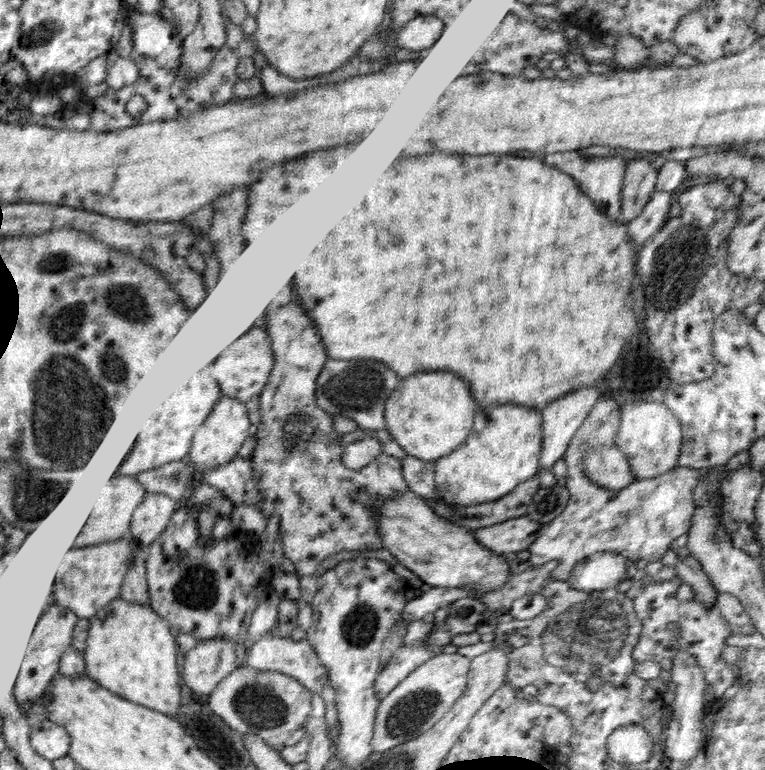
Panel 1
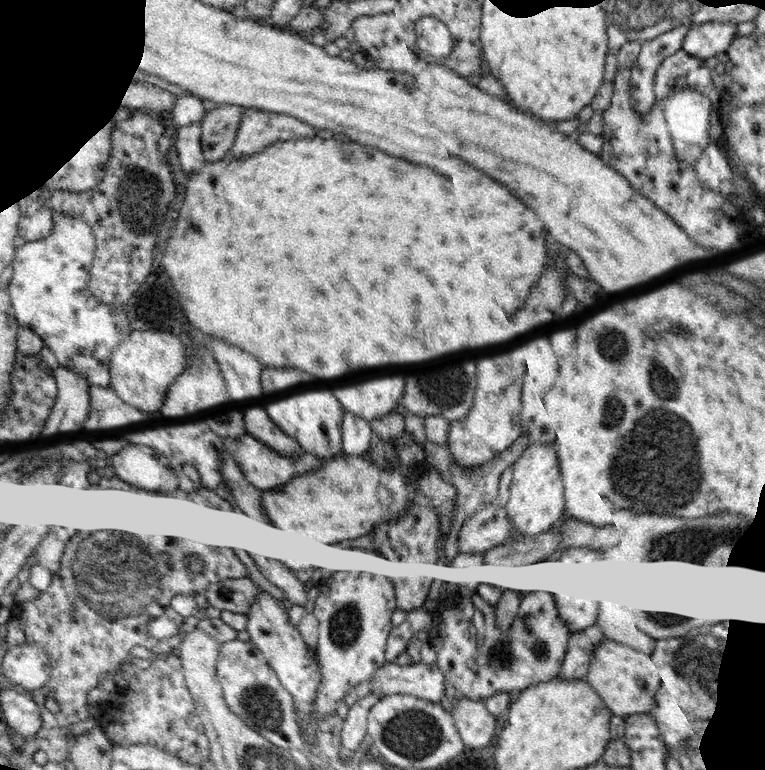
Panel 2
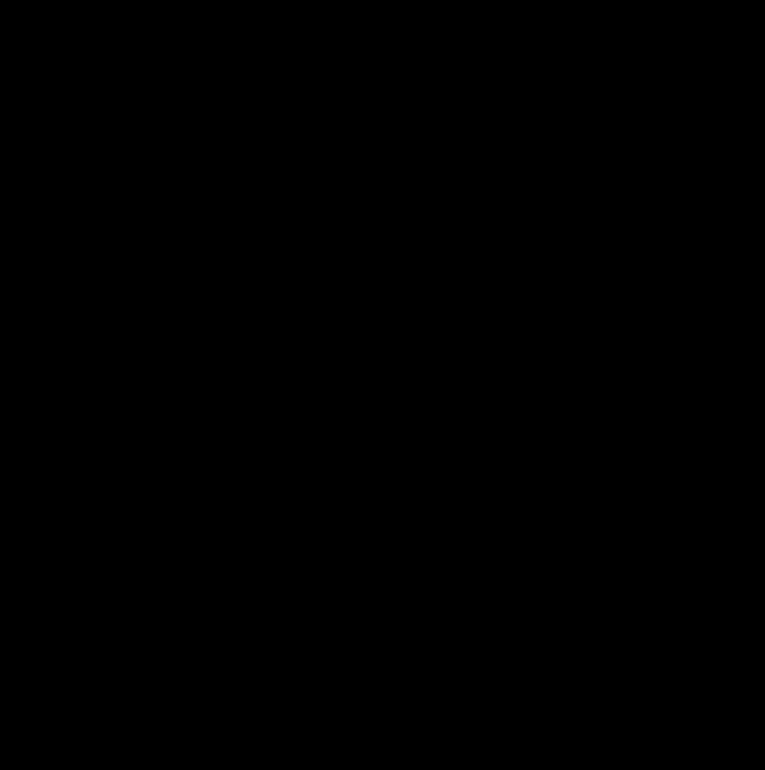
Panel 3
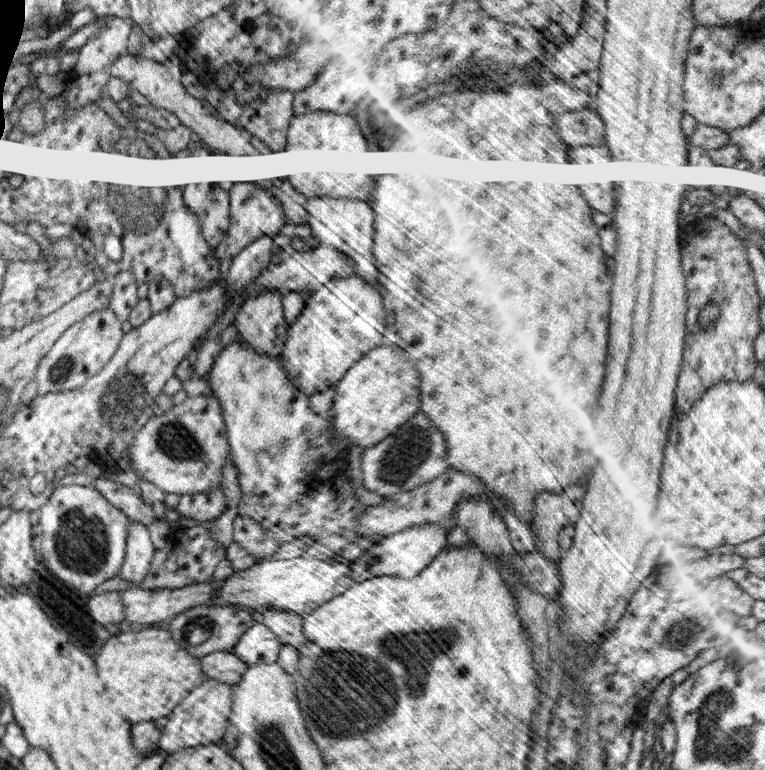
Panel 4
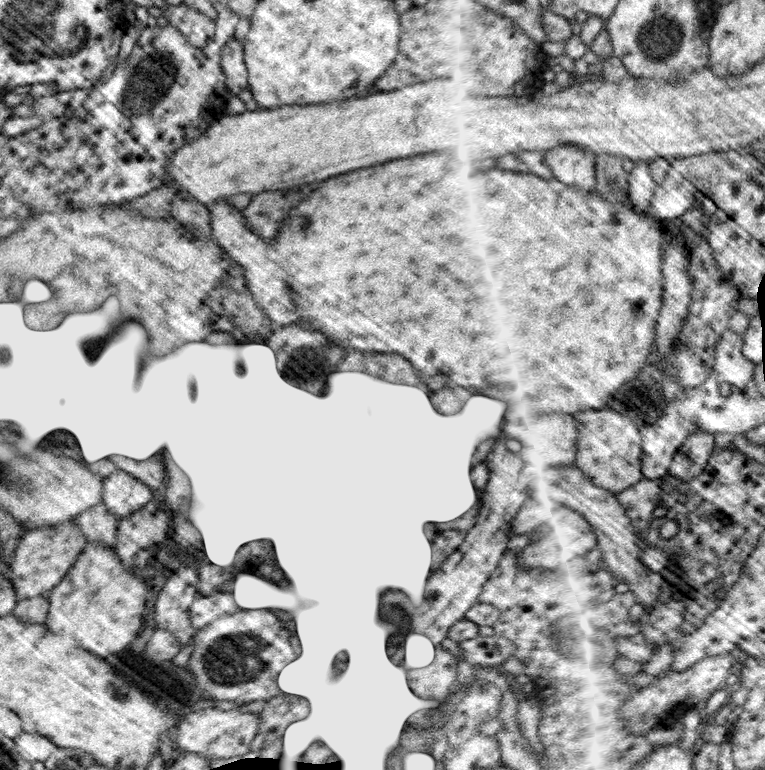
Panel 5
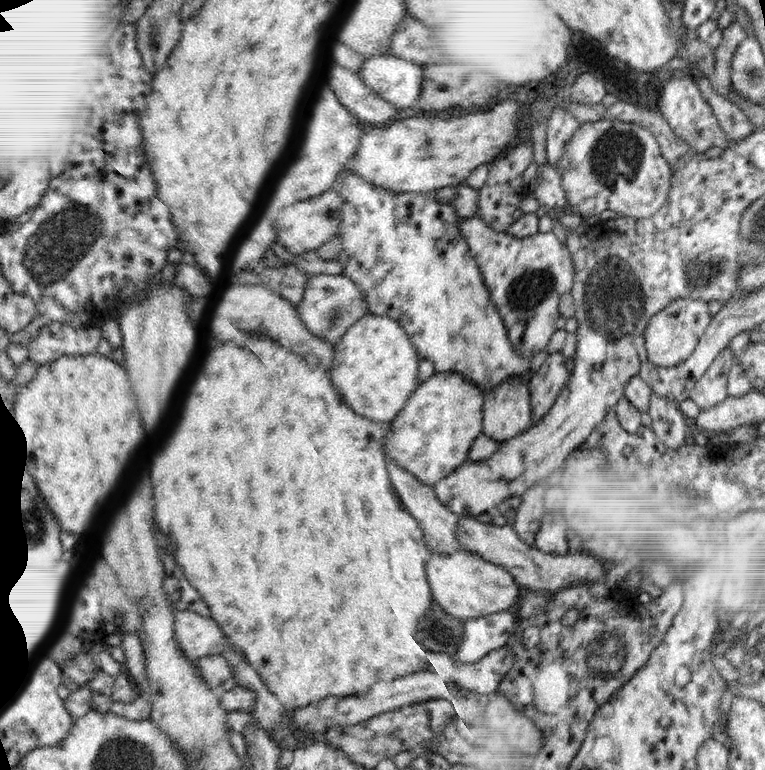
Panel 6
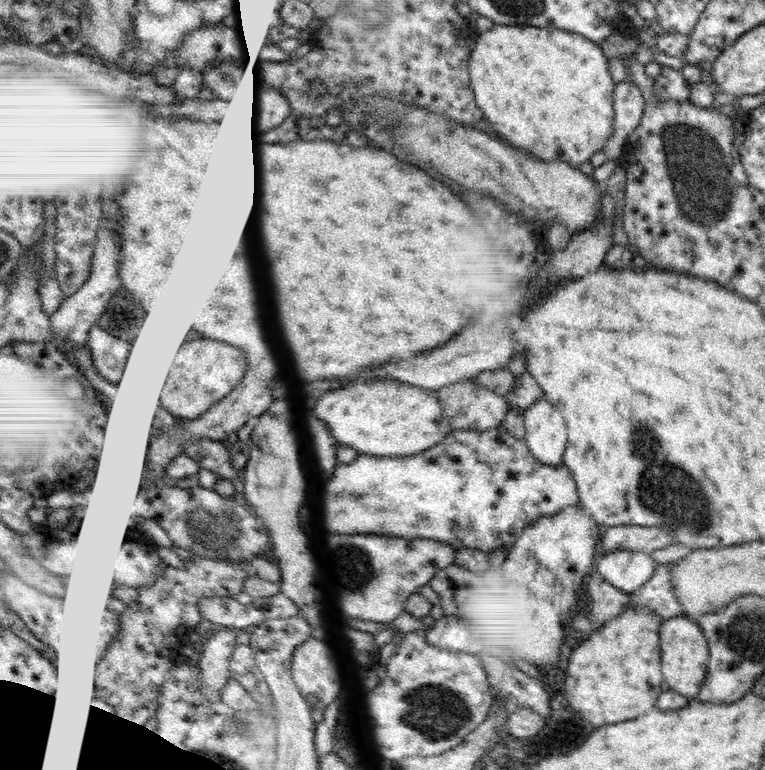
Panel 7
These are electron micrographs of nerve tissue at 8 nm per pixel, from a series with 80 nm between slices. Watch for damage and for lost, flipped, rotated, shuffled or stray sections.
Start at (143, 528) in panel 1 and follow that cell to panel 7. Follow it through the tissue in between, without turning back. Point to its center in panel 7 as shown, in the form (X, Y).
(626, 571)

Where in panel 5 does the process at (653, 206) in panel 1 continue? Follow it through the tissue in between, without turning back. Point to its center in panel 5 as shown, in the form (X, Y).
(639, 185)

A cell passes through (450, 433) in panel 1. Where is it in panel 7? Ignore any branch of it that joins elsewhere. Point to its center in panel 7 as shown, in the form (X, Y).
(385, 418)

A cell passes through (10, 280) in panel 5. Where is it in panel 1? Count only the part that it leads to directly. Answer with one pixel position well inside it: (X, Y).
(54, 353)

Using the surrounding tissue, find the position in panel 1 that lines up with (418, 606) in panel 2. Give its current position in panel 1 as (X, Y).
(289, 570)

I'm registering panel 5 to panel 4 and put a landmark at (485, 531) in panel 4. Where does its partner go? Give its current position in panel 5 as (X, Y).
(220, 289)

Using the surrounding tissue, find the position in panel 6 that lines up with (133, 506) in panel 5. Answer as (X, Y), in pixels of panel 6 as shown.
(420, 89)

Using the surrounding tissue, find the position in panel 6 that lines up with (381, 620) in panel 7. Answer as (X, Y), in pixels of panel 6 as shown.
(555, 243)

